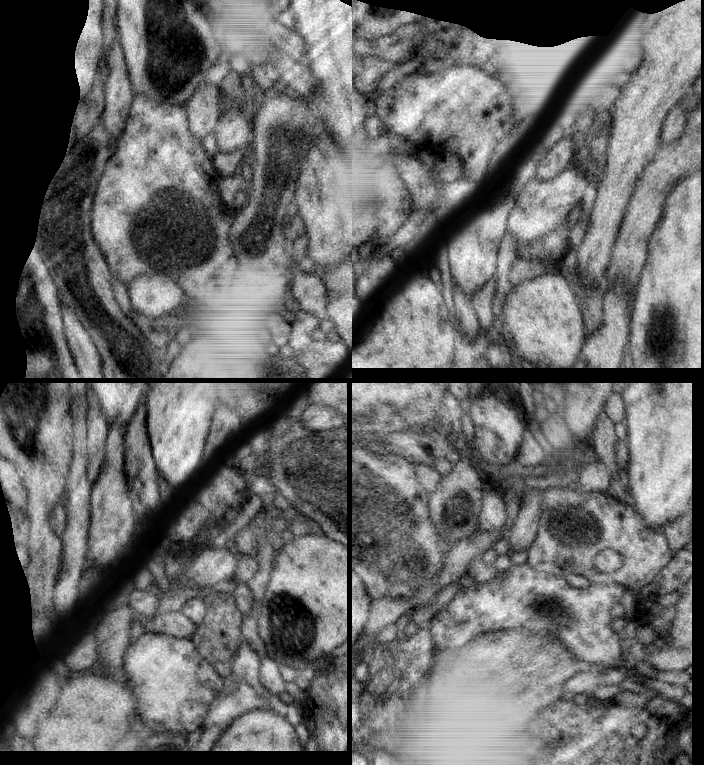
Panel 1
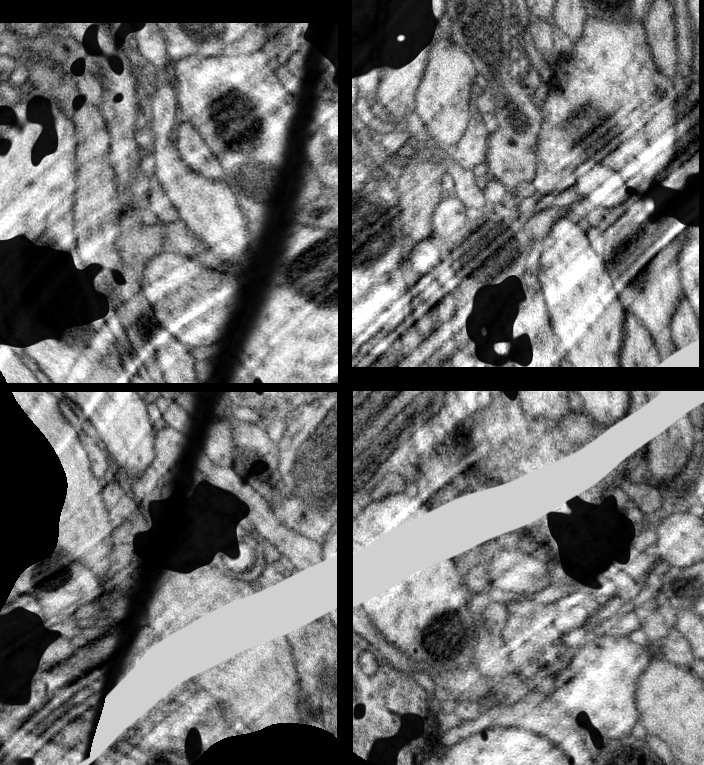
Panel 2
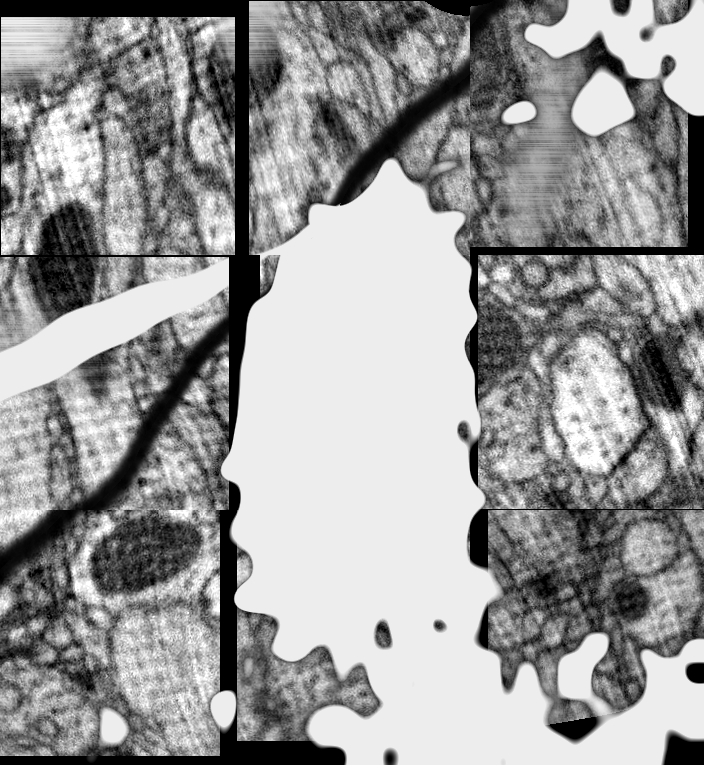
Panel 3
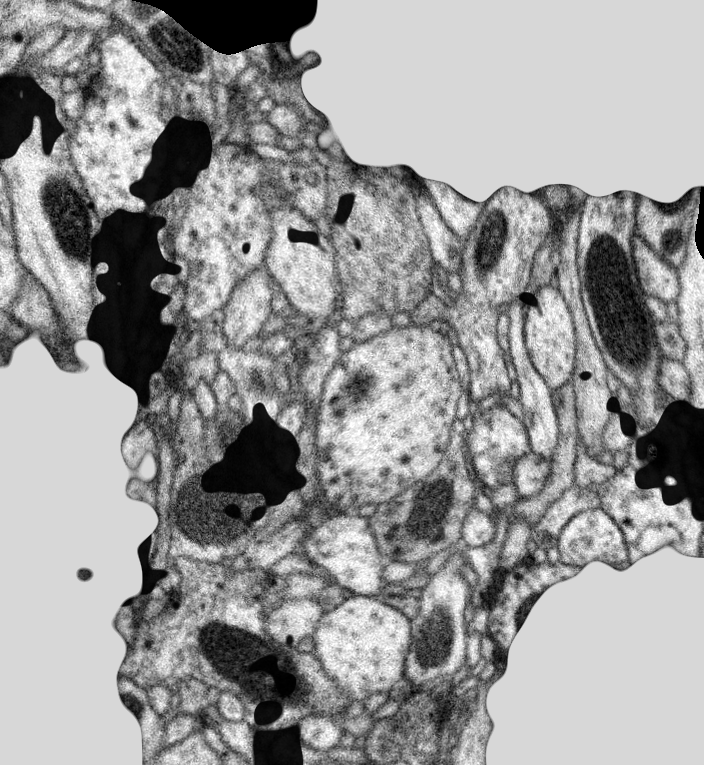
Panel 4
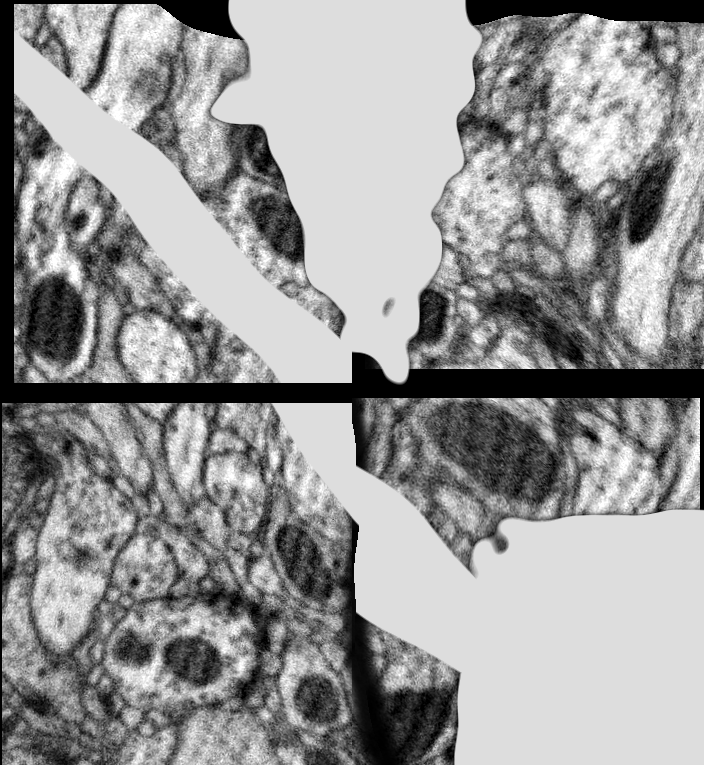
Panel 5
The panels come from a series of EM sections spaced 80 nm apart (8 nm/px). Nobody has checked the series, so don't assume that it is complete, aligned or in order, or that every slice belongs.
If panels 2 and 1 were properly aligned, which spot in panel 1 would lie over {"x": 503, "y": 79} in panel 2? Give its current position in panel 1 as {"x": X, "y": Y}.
{"x": 263, "y": 201}

